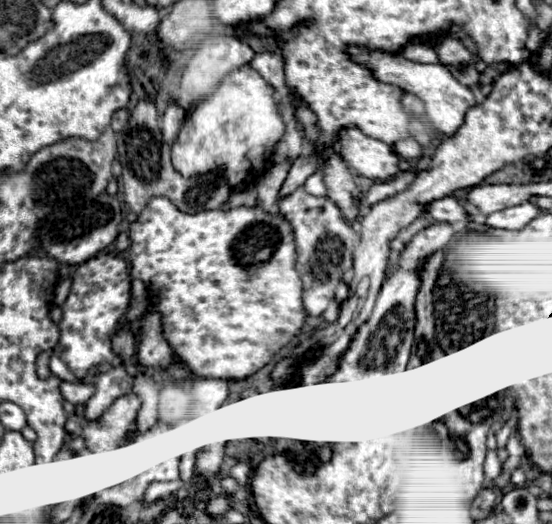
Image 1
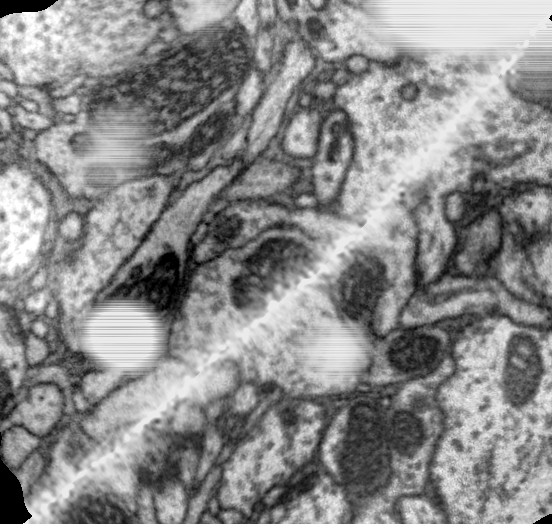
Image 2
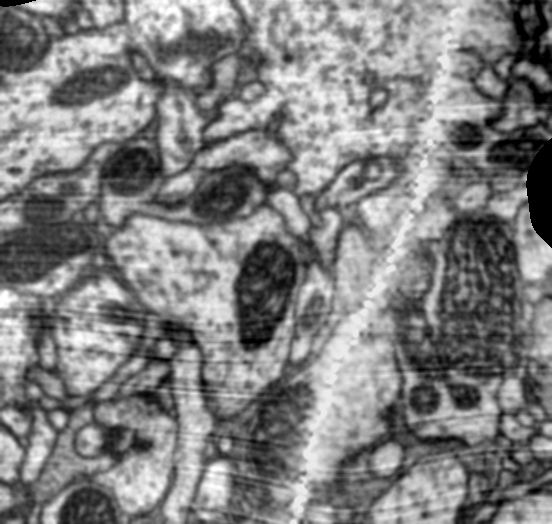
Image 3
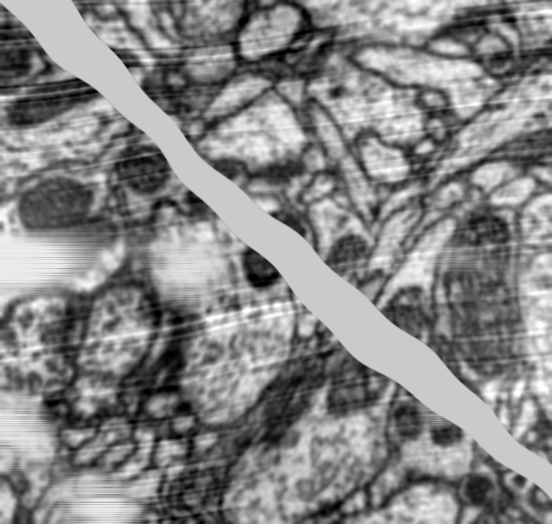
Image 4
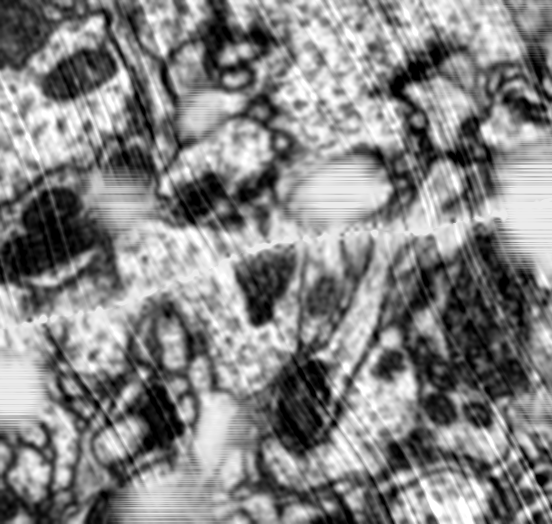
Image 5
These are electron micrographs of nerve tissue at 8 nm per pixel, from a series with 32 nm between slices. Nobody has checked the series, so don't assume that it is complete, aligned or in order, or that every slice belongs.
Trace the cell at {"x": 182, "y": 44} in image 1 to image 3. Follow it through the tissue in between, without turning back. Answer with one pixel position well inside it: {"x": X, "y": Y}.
{"x": 226, "y": 71}

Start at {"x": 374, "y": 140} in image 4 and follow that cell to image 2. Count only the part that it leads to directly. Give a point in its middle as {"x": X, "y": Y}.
{"x": 299, "y": 136}

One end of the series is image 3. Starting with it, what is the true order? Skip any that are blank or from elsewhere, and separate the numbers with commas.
3, 2, 5, 1, 4

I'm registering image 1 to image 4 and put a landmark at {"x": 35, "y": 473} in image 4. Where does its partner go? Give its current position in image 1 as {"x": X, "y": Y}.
{"x": 46, "y": 430}

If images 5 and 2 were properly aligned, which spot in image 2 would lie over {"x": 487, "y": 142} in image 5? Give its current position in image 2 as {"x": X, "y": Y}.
{"x": 312, "y": 4}

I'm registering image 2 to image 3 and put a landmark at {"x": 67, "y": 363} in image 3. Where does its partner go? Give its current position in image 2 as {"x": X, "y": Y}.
{"x": 250, "y": 493}

